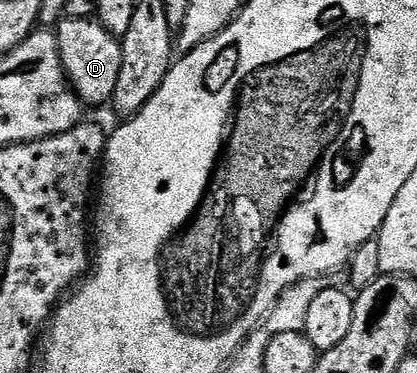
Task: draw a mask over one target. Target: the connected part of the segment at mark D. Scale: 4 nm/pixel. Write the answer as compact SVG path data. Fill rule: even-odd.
M64 18L55 25L54 31L64 75L68 77L81 105L107 105L114 94L114 86L118 86L118 73L122 70L120 40L111 36L95 18Z

